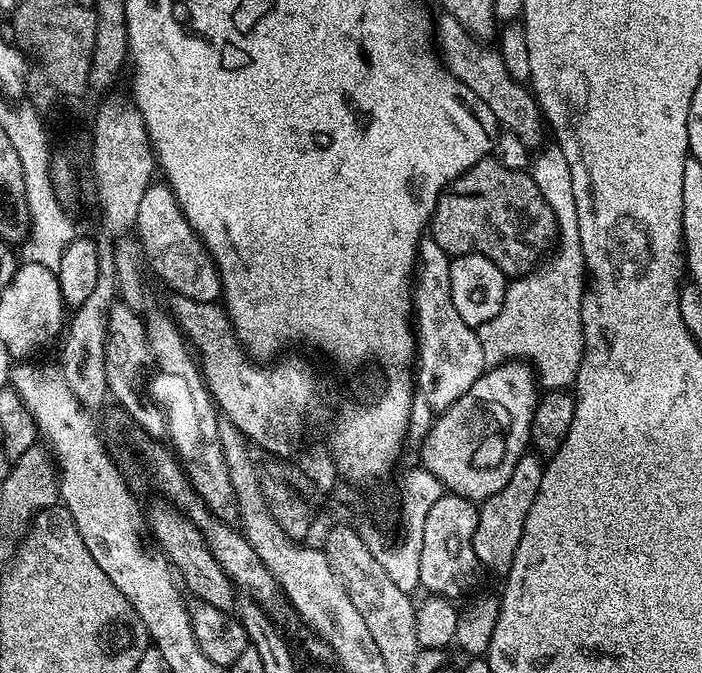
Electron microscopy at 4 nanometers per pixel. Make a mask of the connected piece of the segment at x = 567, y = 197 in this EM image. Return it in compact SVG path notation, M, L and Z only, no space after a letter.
M548 144L536 155L530 166L530 175L554 212L558 249L564 252L555 249L527 275L511 279L505 287L498 314L480 324L476 334L487 365L495 366L524 353L523 357L533 364L537 379L545 389L568 390L575 385L584 353L582 298L586 273L582 242L578 238L578 210L575 207L574 190L570 186L570 168L561 148Z

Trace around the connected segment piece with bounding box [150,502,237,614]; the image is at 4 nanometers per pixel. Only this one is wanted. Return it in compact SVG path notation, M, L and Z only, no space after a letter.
M167 502L159 503L150 512L150 526L161 548L159 551L177 572L183 587L187 591L189 589L197 601L222 609L226 613L233 613L237 597L235 585L219 566L217 559L210 554L204 536L179 509L173 508Z

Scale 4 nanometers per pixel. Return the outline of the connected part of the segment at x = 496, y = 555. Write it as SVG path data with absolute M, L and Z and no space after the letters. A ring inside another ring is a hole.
M525 454L518 462L518 466L514 466L510 482L506 482L506 486L502 486L498 494L494 494L479 505L478 526L474 526L472 545L481 569L489 568L494 575L500 576L499 578L507 577L514 562L514 550L518 550L518 542L522 539L522 526L526 522L526 514L530 514L530 506L534 506L538 486L542 486L544 469L541 457Z

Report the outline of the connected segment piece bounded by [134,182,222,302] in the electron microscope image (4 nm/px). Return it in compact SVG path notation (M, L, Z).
M150 183L142 197L142 202L139 203L134 232L138 237L143 263L149 273L152 271L169 288L169 293L194 298L194 302L217 302L221 299L222 289L220 287L220 272L216 269L216 261L212 259L200 235L192 229L190 222L186 222L172 189L168 187L167 183L159 183Z

